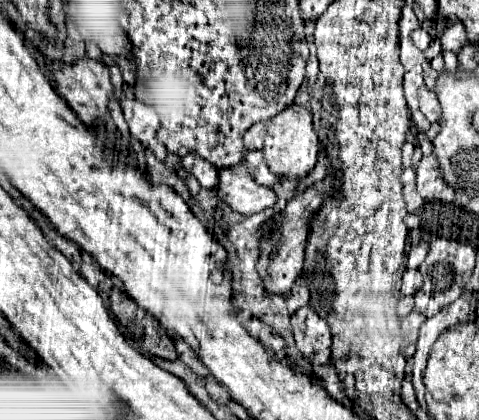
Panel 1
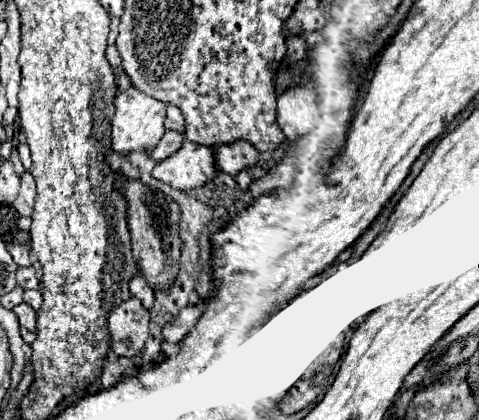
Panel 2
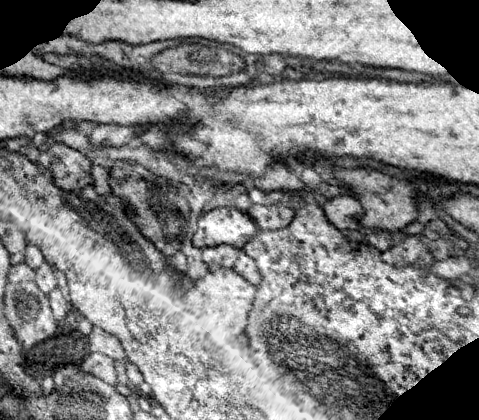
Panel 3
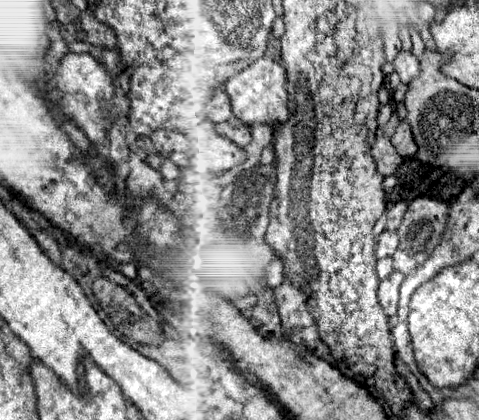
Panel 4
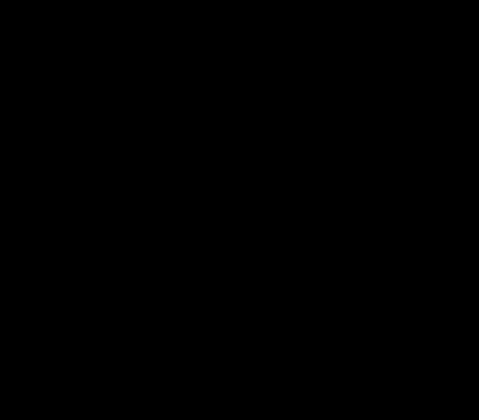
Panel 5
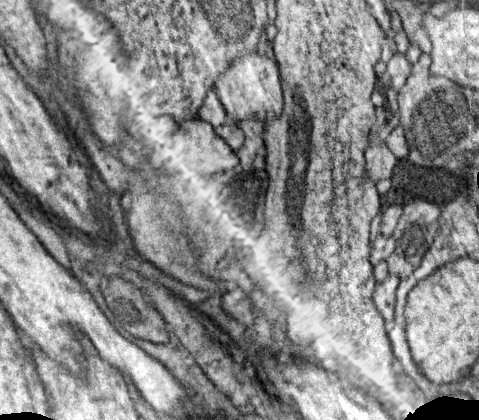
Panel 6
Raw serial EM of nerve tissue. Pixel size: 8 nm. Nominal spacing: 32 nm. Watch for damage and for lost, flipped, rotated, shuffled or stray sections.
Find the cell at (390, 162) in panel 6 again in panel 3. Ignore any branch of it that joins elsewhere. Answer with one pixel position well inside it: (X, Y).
(99, 342)

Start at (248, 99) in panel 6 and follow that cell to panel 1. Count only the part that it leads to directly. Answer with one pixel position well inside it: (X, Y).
(292, 147)

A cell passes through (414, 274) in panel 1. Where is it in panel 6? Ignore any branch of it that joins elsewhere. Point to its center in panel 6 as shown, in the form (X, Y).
(384, 247)

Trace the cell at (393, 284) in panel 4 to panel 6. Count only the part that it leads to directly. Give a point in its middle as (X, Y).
(385, 297)

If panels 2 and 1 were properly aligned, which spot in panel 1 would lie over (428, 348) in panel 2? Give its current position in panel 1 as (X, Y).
(19, 328)

